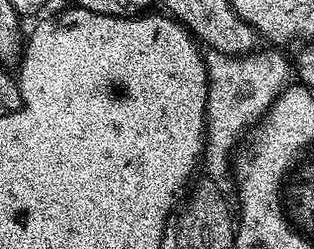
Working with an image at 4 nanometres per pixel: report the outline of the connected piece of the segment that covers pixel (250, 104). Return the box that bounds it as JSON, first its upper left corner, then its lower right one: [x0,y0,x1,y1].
[202,48,290,184]

